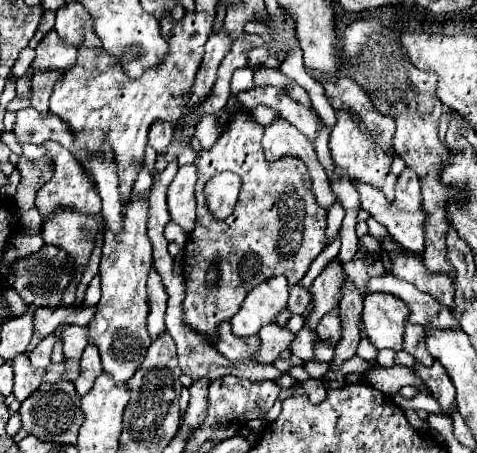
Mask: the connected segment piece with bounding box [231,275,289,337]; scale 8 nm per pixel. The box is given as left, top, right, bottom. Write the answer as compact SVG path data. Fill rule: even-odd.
M275 275L251 289L241 309L231 317L233 335L249 337L259 333L259 327L273 323L275 315L287 307L289 283L283 275Z

